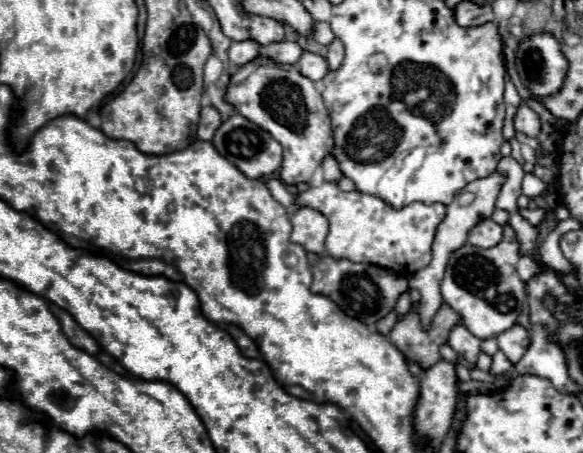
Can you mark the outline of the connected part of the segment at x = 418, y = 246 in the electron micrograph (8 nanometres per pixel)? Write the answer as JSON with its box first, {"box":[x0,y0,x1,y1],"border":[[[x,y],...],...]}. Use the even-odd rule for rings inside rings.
{"box":[296,183,446,275],"border":[[[322,183],[296,195],[296,205],[320,211],[328,223],[330,233],[326,237],[326,253],[334,259],[350,259],[354,263],[372,263],[390,269],[400,275],[416,273],[432,261],[432,241],[436,227],[446,215],[442,203],[410,203],[402,209],[394,209],[386,201],[360,191],[340,191],[336,183]]]}

